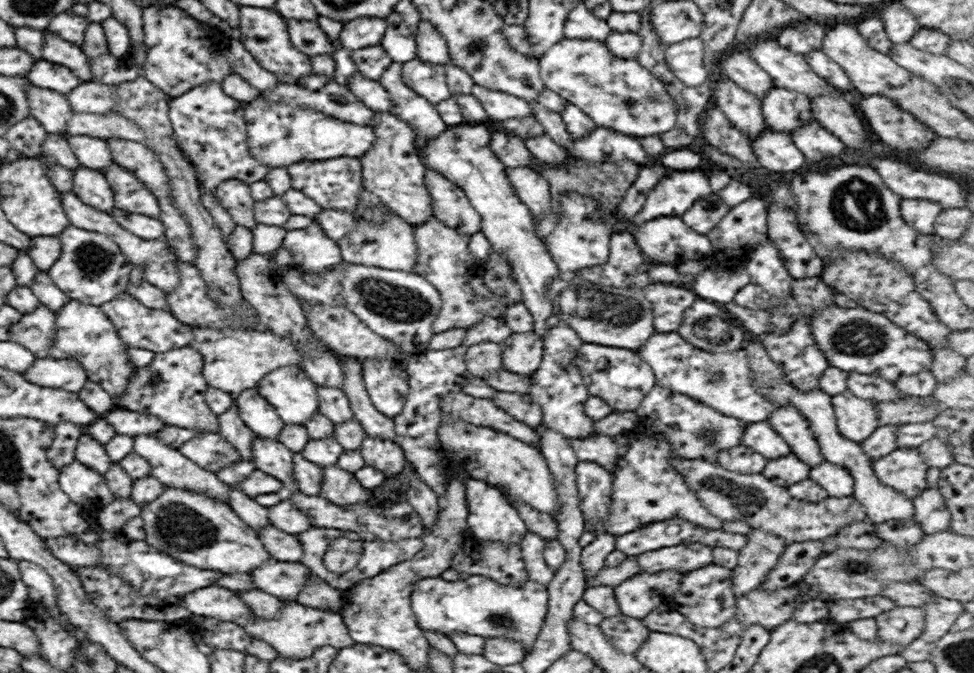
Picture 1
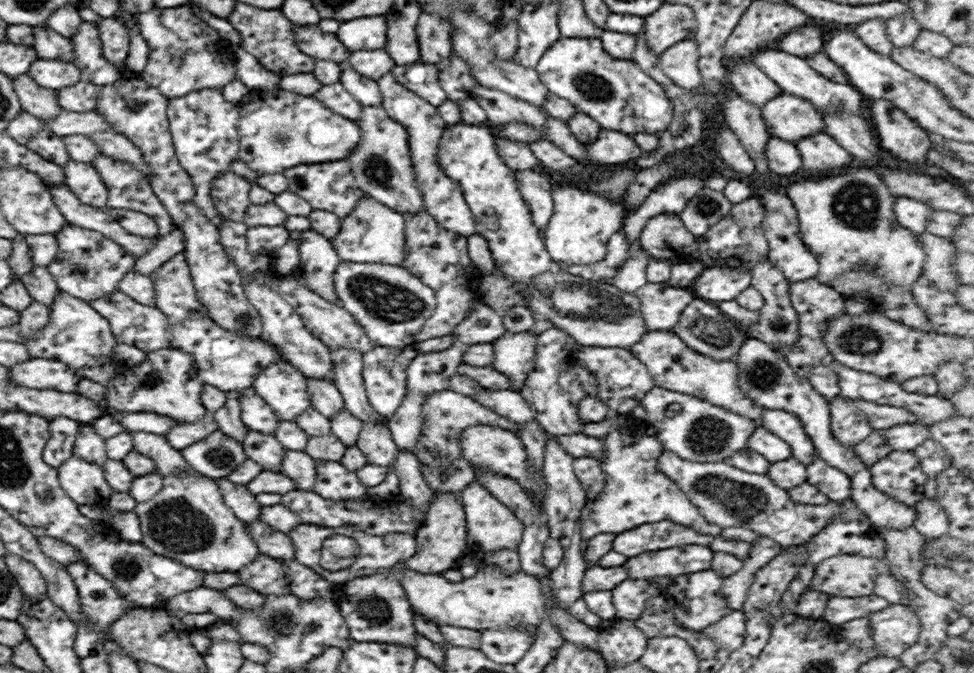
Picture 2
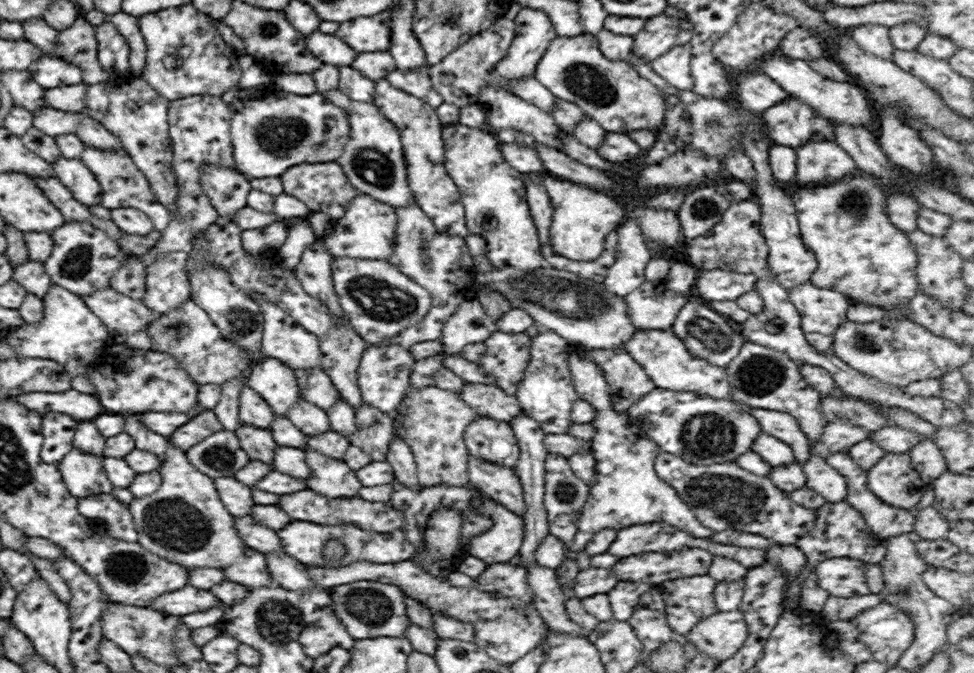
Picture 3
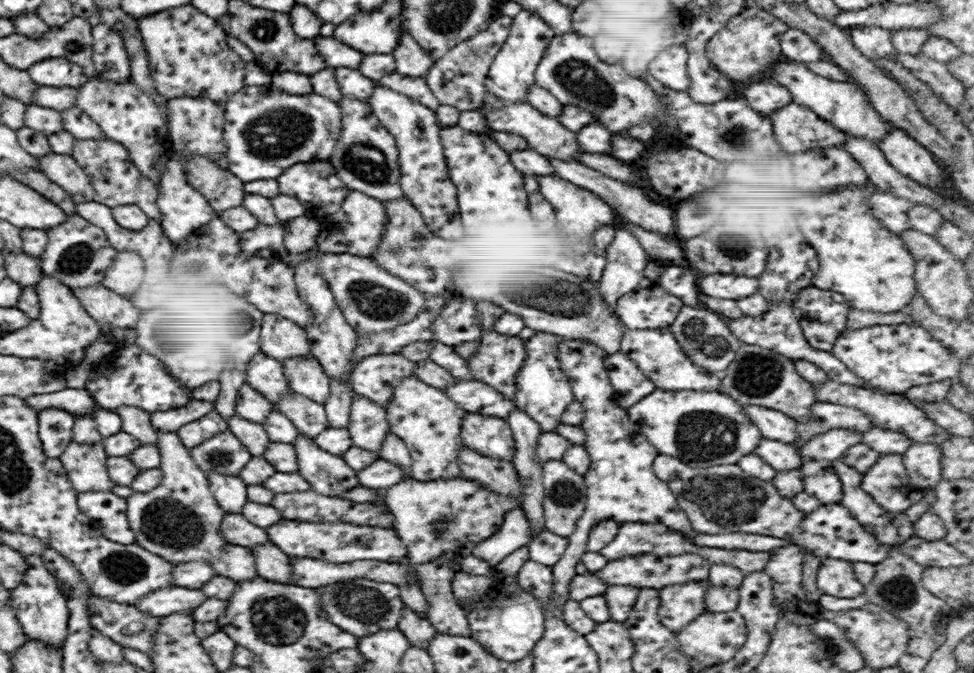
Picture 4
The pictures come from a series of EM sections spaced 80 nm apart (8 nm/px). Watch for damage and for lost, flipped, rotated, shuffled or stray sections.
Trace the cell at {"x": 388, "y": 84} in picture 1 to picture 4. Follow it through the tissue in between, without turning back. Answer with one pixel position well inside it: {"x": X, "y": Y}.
{"x": 424, "y": 179}

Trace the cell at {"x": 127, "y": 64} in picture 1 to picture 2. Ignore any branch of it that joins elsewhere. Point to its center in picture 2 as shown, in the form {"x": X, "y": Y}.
{"x": 88, "y": 52}

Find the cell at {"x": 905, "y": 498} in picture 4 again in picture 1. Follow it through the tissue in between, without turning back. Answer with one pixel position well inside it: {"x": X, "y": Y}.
{"x": 905, "y": 471}

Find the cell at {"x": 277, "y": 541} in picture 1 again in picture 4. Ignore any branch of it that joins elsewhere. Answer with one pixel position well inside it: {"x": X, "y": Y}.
{"x": 239, "y": 532}

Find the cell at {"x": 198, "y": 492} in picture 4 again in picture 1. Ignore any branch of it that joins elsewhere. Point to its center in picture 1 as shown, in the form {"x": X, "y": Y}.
{"x": 188, "y": 526}

